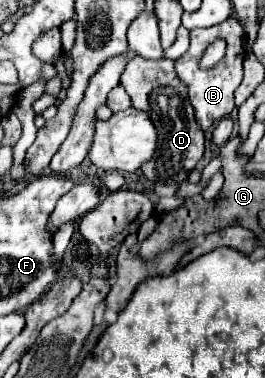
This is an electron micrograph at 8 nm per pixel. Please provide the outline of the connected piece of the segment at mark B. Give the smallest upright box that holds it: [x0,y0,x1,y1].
[176,16,246,130]

